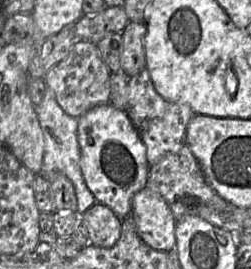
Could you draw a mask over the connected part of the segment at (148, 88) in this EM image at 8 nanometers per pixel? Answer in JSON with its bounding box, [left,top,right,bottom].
[125,68,195,165]

